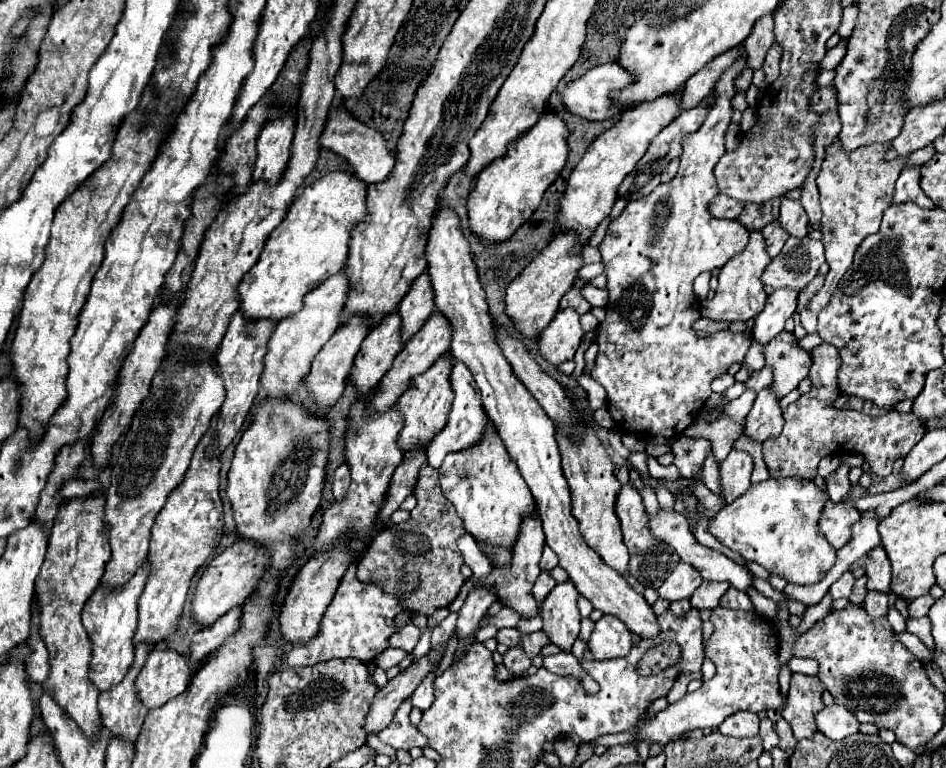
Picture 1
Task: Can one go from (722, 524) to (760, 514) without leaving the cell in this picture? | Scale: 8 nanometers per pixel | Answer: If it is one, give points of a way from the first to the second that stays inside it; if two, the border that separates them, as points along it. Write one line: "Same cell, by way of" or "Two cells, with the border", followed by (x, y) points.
Same cell, by way of (724, 522)

